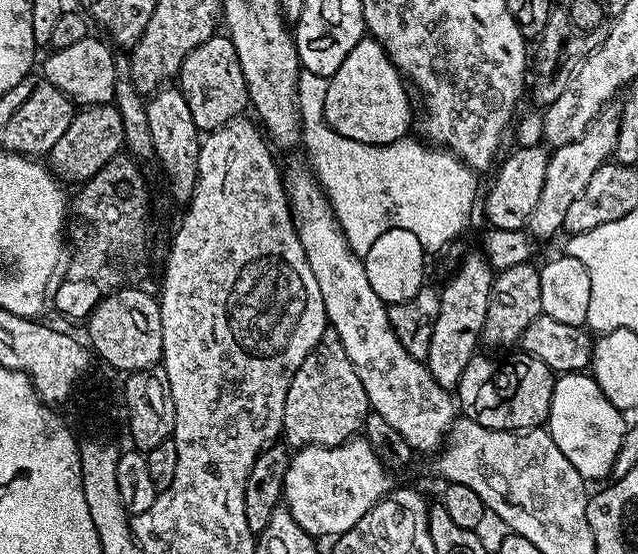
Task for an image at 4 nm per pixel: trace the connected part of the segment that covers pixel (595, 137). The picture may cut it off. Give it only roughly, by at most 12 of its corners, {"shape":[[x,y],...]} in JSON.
{"shape":[[603,106],[547,157],[534,240],[559,233],[568,207],[611,161],[621,109]]}

